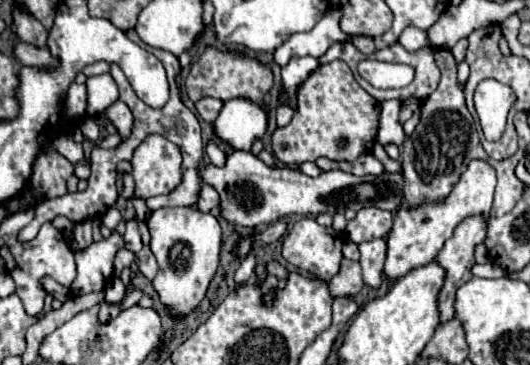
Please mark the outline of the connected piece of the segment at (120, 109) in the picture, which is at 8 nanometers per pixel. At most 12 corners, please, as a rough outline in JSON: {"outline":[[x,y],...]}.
{"outline":[[121,100],[103,112],[121,140],[129,138],[133,114]]}

